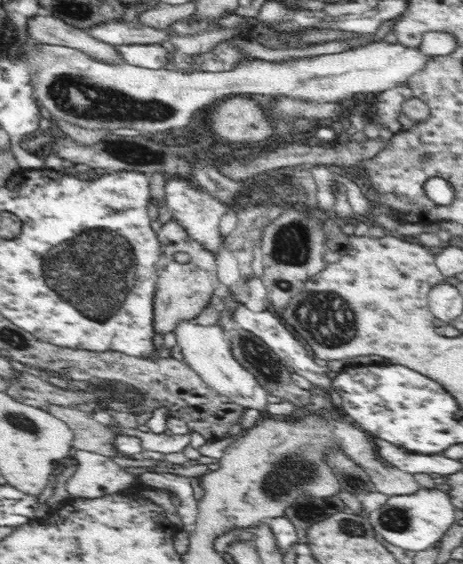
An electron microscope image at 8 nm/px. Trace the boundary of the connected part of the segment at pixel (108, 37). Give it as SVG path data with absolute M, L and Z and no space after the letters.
M109 22L91 27L88 34L101 42L113 46L131 44L155 44L169 41L170 34L165 31L151 30L149 27L134 22Z

